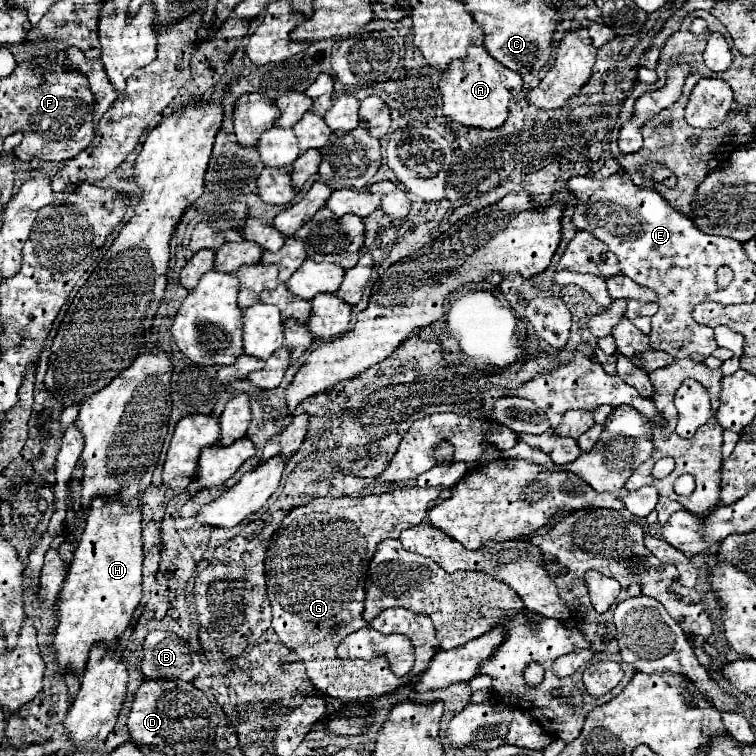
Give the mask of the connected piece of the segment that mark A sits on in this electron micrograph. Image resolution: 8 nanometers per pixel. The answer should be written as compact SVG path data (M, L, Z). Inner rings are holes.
M470 46L466 58L454 60L440 78L440 94L444 102L444 116L464 126L476 128L498 128L508 118L508 102L522 90L522 76L514 70L504 68L498 60L492 60L484 46Z

